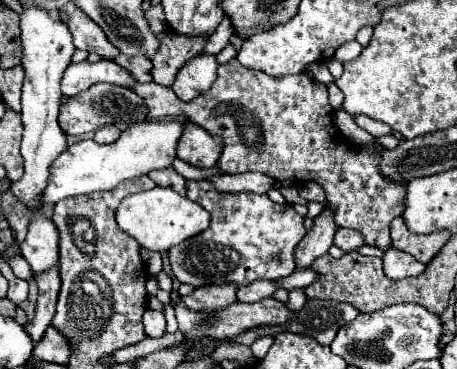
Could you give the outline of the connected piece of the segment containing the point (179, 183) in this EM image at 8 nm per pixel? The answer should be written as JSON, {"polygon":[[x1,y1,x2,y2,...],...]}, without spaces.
{"polygon":[[174,168,152,170,148,174,148,178,152,178,152,182,156,182,156,186,166,186,166,188,172,188,174,192,178,192,178,194,186,194,186,180]]}

